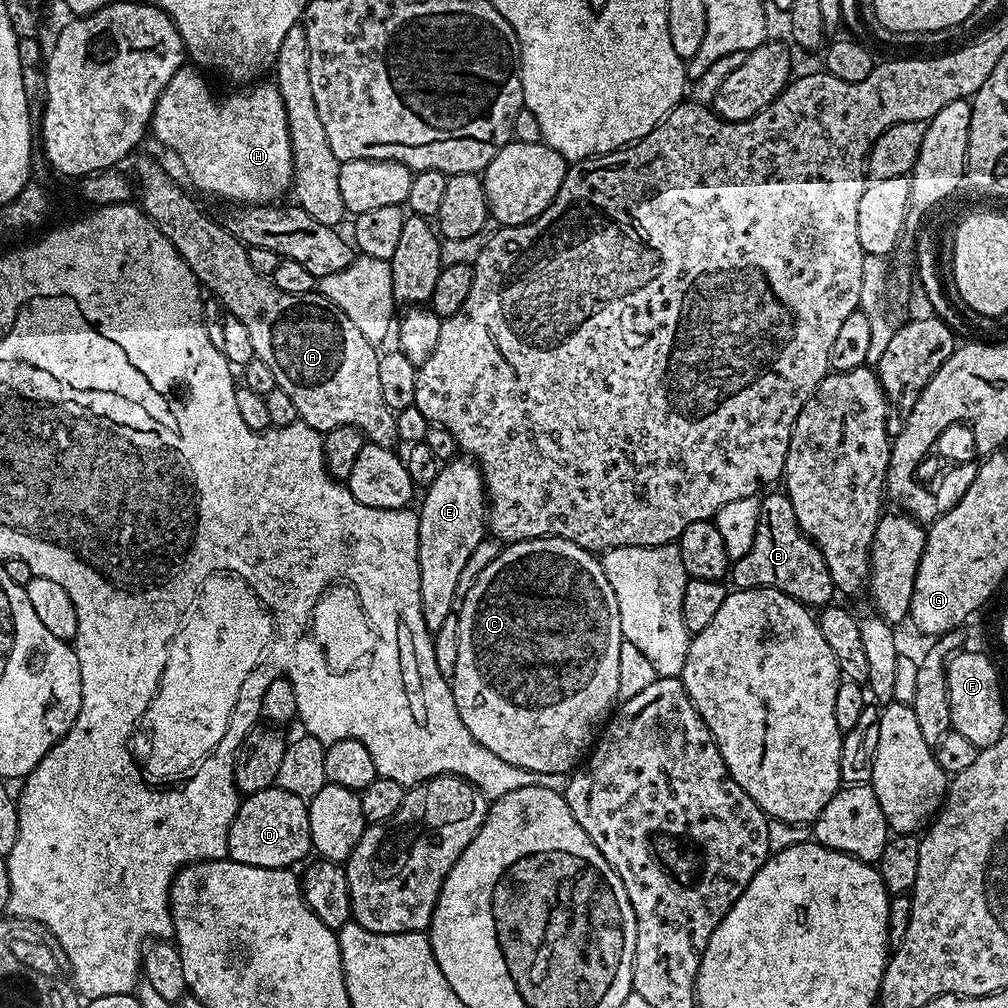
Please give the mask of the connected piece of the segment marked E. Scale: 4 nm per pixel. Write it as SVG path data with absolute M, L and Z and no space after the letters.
M457 458L447 461L441 467L438 478L427 485L424 501L418 507L420 518L420 545L418 546L418 570L420 571L420 601L422 602L422 618L426 622L429 633L435 634L446 622L446 616L454 612L458 596L452 591L460 584L460 575L469 571L474 550L486 539L486 493L484 477L480 474L480 466L471 458Z

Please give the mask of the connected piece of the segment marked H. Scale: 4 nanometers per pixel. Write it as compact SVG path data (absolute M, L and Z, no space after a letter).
M185 66L179 68L174 74L174 78L170 78L170 82L166 82L166 86L162 90L162 94L156 103L156 109L152 115L150 125L151 135L156 135L156 140L160 144L165 144L170 151L176 152L178 159L184 163L184 172L192 179L192 184L200 192L205 192L208 196L217 196L220 200L236 200L240 206L268 206L279 198L283 192L287 193L292 186L292 147L290 146L290 126L286 122L286 106L282 103L282 94L276 89L275 83L256 82L245 92L232 92L229 96L212 96L212 92L208 89L208 84L200 76L201 73L195 67Z

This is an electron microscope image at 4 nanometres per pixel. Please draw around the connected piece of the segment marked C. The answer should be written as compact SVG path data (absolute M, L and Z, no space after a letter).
M543 536L501 547L500 553L475 575L476 581L469 586L468 593L462 596L458 604L458 666L454 666L454 674L450 677L454 706L458 706L458 714L466 730L470 730L470 734L474 734L474 738L490 750L490 754L498 754L502 762L510 762L510 766L525 768L528 772L571 773L589 755L590 749L597 743L598 733L608 723L618 704L619 647L625 639L618 602L604 573L604 565L593 553L574 542L557 536Z

